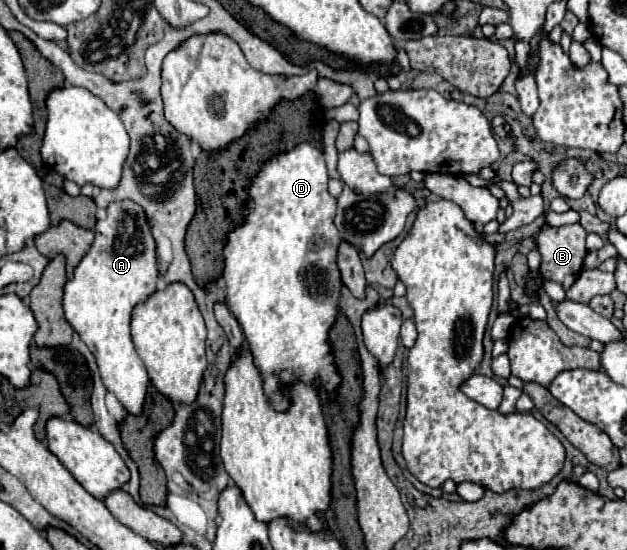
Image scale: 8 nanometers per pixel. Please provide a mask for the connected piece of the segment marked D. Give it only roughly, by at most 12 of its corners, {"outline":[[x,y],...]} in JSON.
{"outline":[[310,143],[252,179],[222,275],[264,391],[320,377],[340,295]]}

